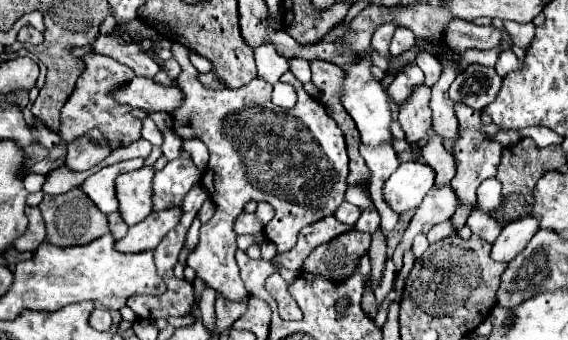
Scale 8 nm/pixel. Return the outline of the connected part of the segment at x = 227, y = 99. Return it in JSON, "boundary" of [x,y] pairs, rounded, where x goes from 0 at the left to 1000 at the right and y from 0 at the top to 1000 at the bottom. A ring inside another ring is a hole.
{"boundary":[[[303,126],[299,150],[303,150],[306,179],[313,179],[313,191],[320,203],[313,232],[310,232],[310,250],[324,274],[324,291],[320,291],[317,315],[303,332],[303,379],[320,409],[352,409],[366,432],[370,479],[363,491],[359,515],[356,515],[356,544],[366,556],[370,585],[380,603],[380,626],[363,662],[356,662],[352,715],[335,744],[327,779],[338,785],[356,826],[363,826],[373,850],[387,856],[398,879],[419,885],[437,862],[430,856],[430,832],[423,832],[423,791],[419,791],[415,756],[412,756],[415,750],[415,685],[408,674],[408,656],[412,656],[415,632],[426,626],[437,585],[475,597],[482,609],[486,632],[465,668],[468,697],[486,721],[489,744],[504,744],[504,738],[518,732],[521,697],[525,697],[532,668],[539,668],[553,650],[563,650],[574,632],[585,632],[592,621],[592,609],[606,591],[602,574],[613,550],[609,521],[613,521],[613,474],[616,474],[613,444],[609,444],[606,391],[595,374],[595,362],[588,362],[588,350],[574,332],[567,303],[549,291],[535,268],[532,244],[518,226],[514,209],[504,209],[493,226],[496,244],[518,250],[521,274],[525,274],[521,315],[504,326],[496,315],[486,315],[475,297],[475,274],[479,274],[475,244],[451,226],[437,250],[419,256],[419,262],[398,259],[394,268],[370,268],[349,238],[352,209],[335,179],[338,150],[331,138],[317,132],[317,126]],[[514,485],[532,485],[532,491],[525,491],[514,509]]]}

